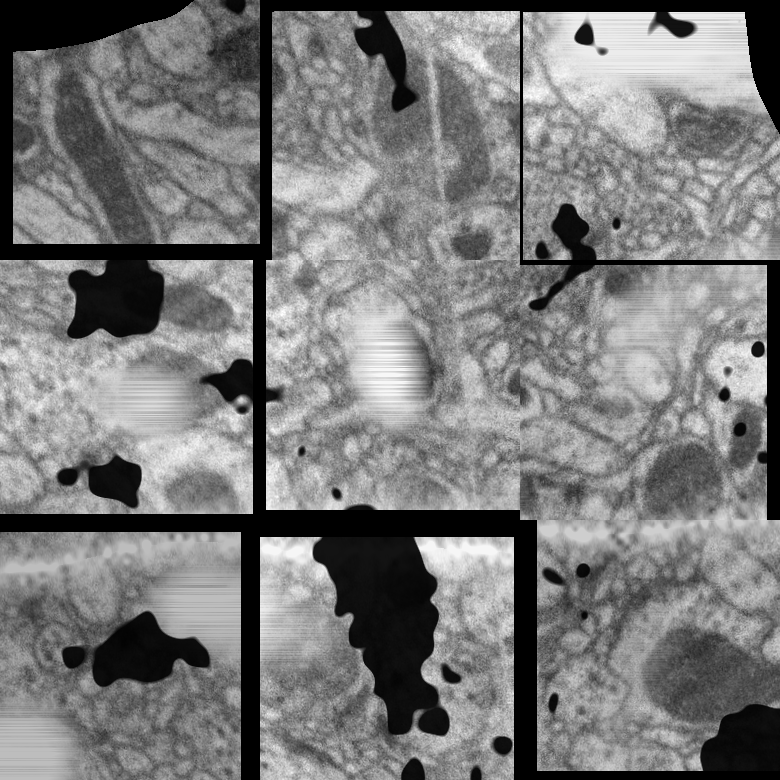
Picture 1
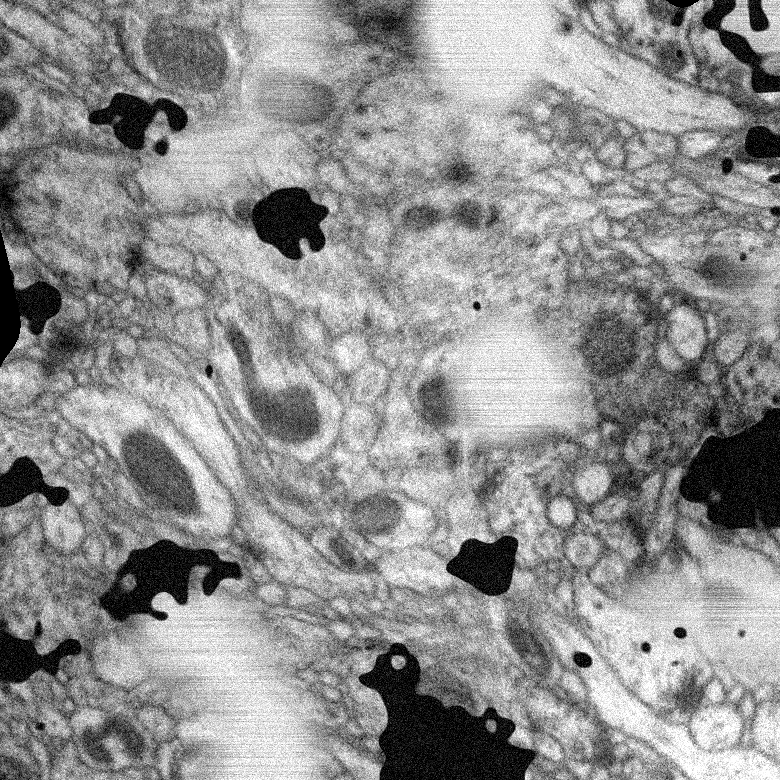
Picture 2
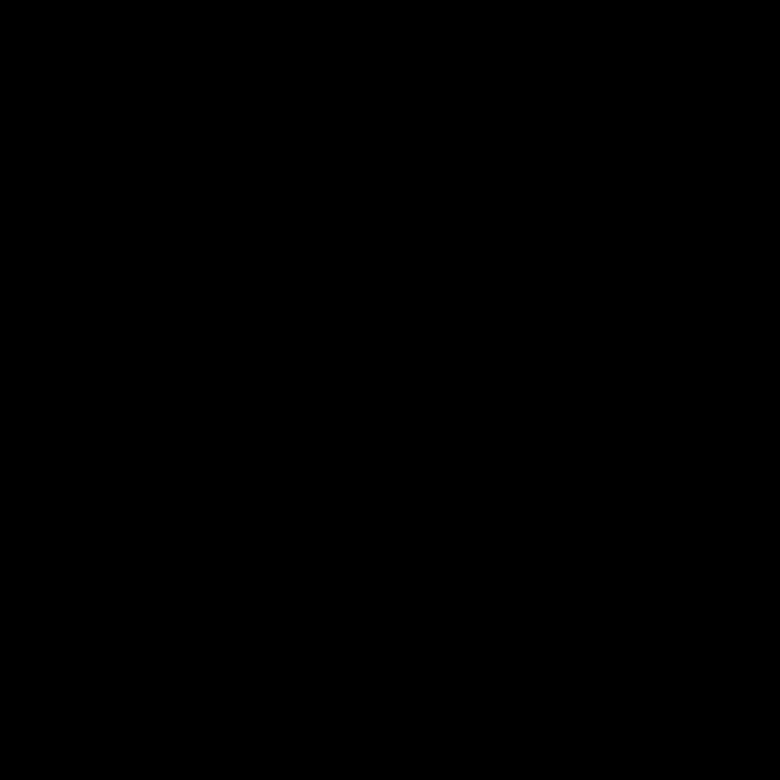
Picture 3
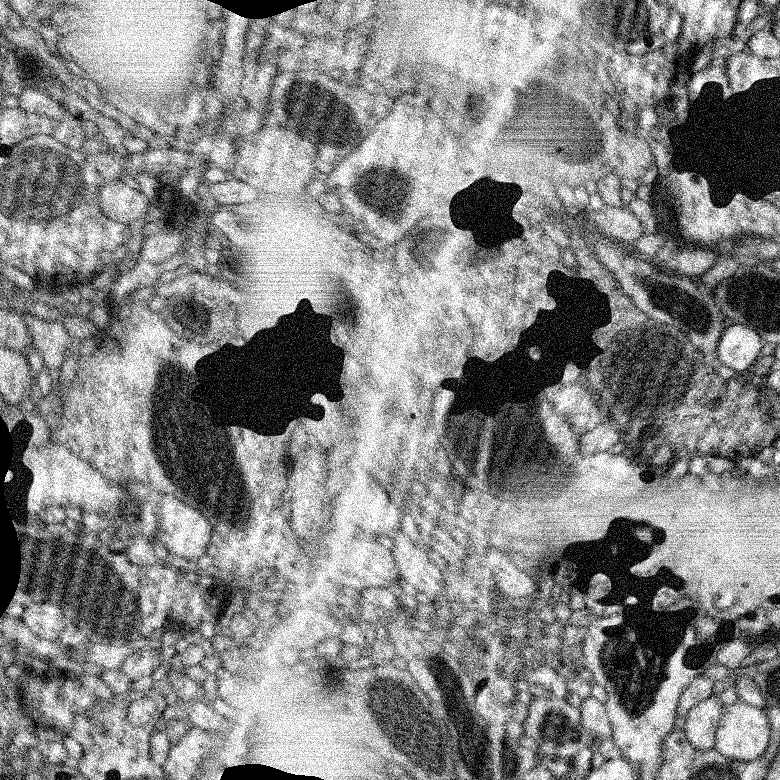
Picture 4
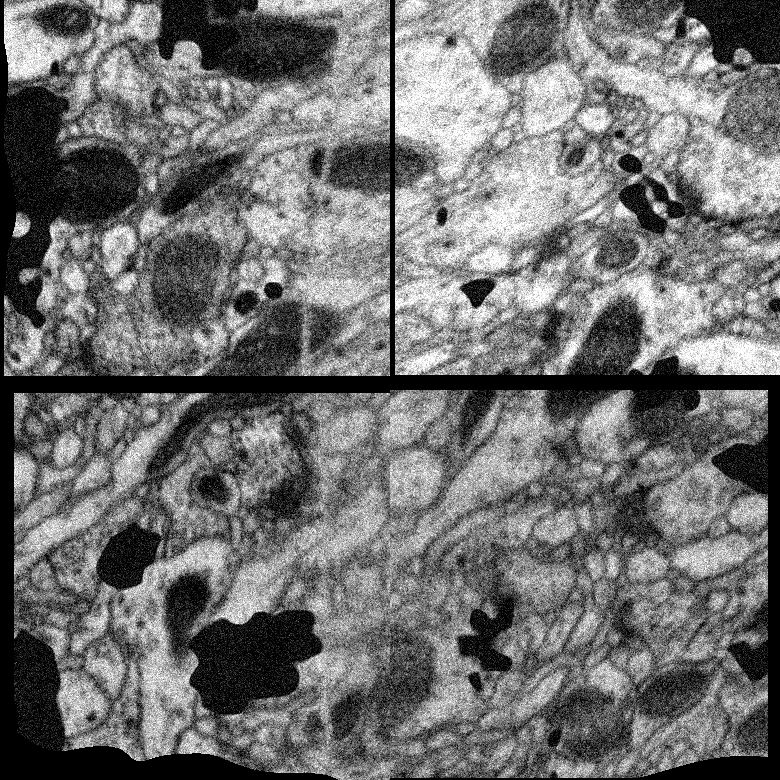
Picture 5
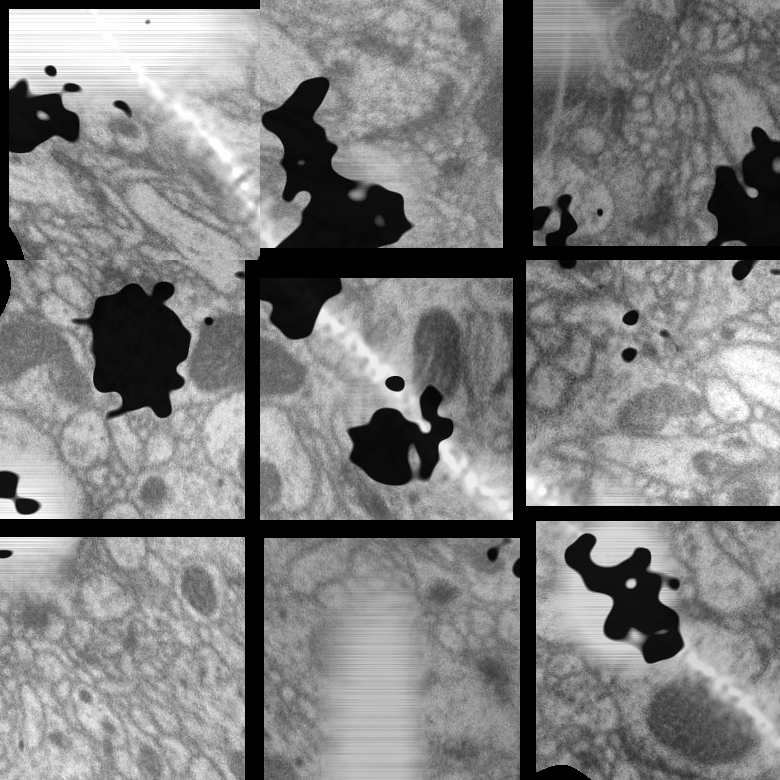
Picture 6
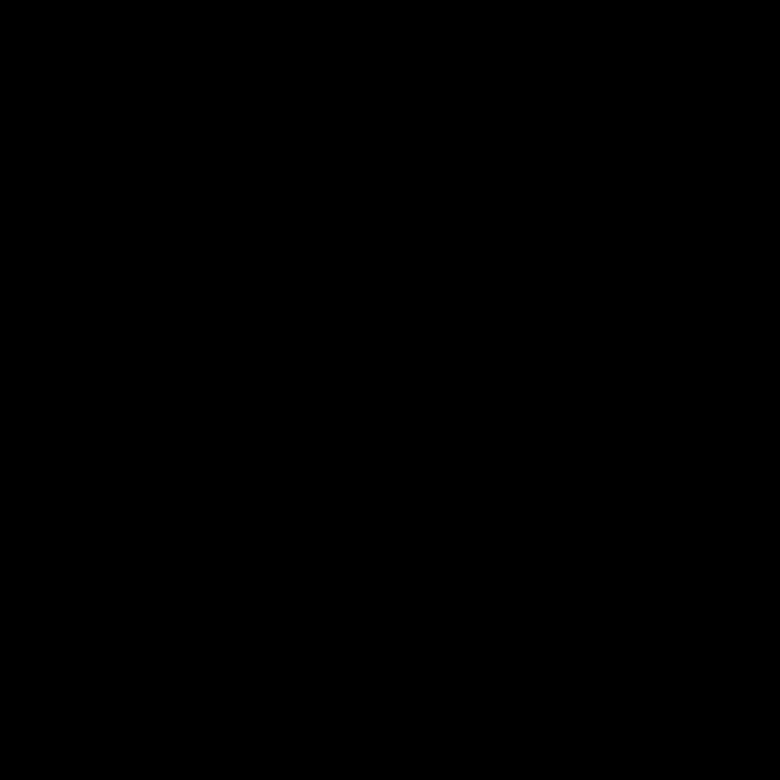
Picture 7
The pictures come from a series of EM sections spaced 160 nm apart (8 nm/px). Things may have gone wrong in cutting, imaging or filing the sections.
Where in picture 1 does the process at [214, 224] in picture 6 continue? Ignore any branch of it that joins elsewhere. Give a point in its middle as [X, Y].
[53, 184]

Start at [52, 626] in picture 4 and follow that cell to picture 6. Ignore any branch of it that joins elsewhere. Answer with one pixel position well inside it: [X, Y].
[125, 544]

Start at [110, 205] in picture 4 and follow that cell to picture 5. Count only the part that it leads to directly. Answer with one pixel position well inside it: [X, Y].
[670, 134]

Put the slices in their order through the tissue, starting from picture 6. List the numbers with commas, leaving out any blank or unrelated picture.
6, 1, 2, 5, 4

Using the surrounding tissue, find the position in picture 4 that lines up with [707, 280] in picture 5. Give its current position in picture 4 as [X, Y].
[85, 364]

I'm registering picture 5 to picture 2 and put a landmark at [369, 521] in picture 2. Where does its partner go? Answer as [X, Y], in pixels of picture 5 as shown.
[409, 415]

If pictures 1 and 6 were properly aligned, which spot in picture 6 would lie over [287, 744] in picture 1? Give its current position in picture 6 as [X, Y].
[311, 749]

